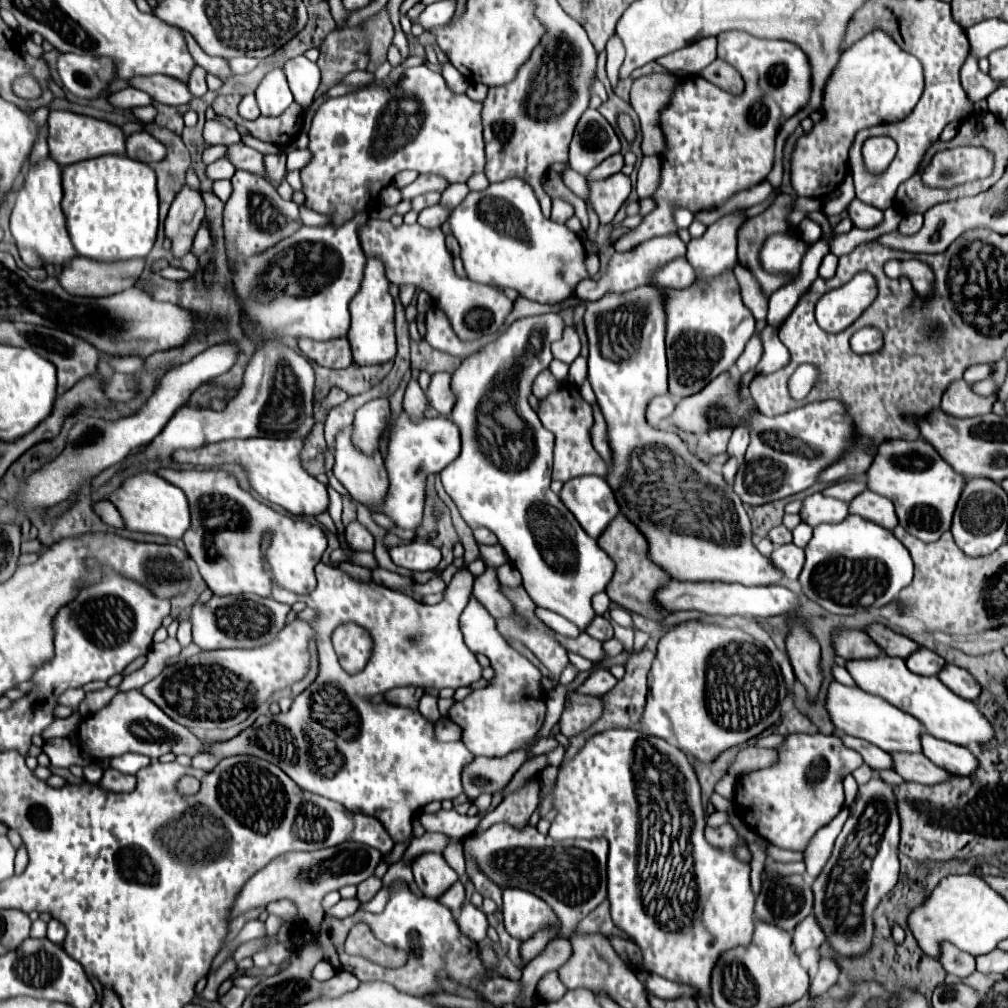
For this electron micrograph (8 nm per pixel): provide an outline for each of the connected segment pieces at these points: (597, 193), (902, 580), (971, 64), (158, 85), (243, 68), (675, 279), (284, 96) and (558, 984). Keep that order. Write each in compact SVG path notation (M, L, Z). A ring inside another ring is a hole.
M616 173L606 181L592 181L592 183L588 181L588 189L590 189L588 201L594 213L598 215L600 225L608 225L612 223L622 203L628 199L632 185L630 185L630 177L626 177L624 173Z
M848 515L842 523L814 527L814 537L806 547L806 565L800 573L802 591L808 599L830 607L830 613L854 615L854 609L884 607L894 601L906 585L910 585L914 565L908 549L894 537L892 531Z
M968 57L964 61L964 65L960 69L960 83L966 89L970 103L976 103L976 101L988 97L998 87L986 73L980 71L976 57Z
M150 75L150 77L132 77L128 81L130 87L134 89L142 89L144 93L148 93L154 101L164 103L164 105L184 105L192 99L188 85L166 77L166 75Z
M250 57L228 59L228 65L234 69L234 73L250 73L258 65L258 59L250 59Z
M685 257L674 259L670 265L666 265L662 271L654 275L654 283L672 289L686 289L694 283L694 269Z
M280 67L272 69L258 85L256 89L256 99L262 115L280 115L286 111L288 105L292 105L294 97L288 87L286 75Z
M552 971L548 975L544 975L540 981L538 981L538 995L540 999L544 1001L558 1001L564 993L566 993L566 987L562 985L562 981L558 979L558 973Z

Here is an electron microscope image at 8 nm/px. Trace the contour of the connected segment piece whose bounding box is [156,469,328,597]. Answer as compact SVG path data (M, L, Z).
M158 469L156 473L168 483L180 487L188 499L192 523L182 541L214 595L256 593L260 597L270 597L270 579L264 571L260 551L264 531L272 531L272 579L298 595L306 595L316 587L314 565L320 561L328 545L326 535L318 525L310 525L300 517L282 515L272 507L252 499L252 495L238 485L238 479L222 469Z

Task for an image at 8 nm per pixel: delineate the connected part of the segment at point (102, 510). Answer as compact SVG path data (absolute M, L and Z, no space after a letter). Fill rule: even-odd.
M100 499L100 501L96 501L96 503L92 503L92 509L94 509L94 513L106 523L106 525L110 525L110 527L116 527L116 529L120 529L120 527L124 527L124 523L122 523L122 517L120 517L120 513L118 513L118 509L110 503L110 501L106 501L106 499Z

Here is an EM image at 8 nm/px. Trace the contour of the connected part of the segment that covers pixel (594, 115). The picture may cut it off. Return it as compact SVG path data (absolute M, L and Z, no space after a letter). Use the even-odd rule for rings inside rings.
M588 109L576 125L568 165L586 177L614 153L620 153L620 141L612 125L596 109Z

